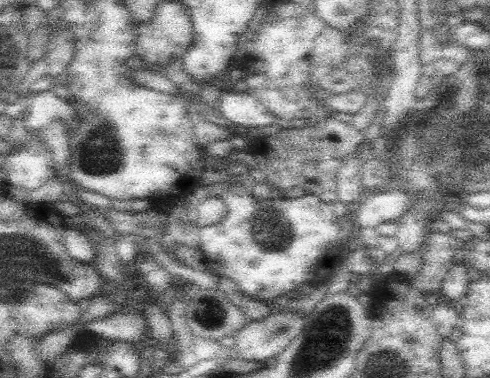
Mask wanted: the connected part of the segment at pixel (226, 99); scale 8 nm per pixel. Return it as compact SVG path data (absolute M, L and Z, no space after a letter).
M233 88L223 90L219 94L217 110L235 126L249 128L263 128L267 124L273 124L273 112L269 112L265 106L257 102L255 96L247 92L235 92Z

